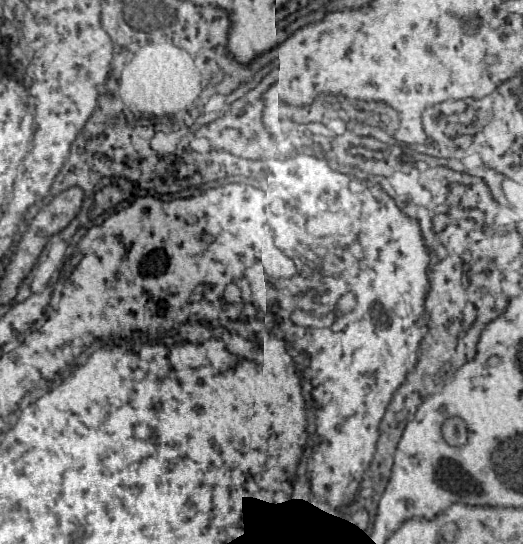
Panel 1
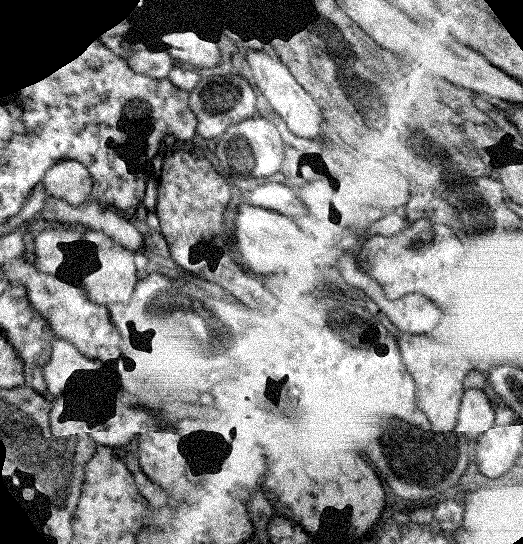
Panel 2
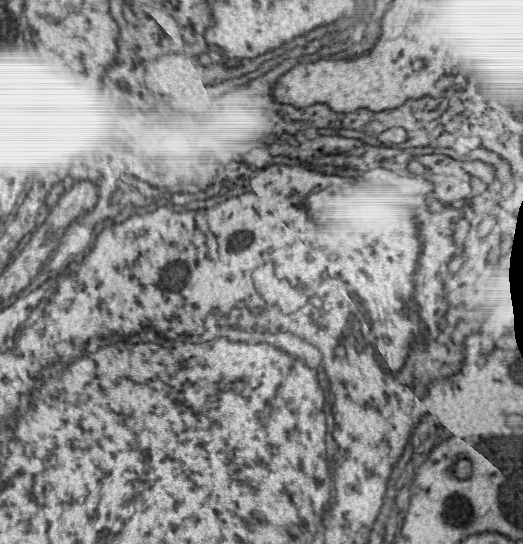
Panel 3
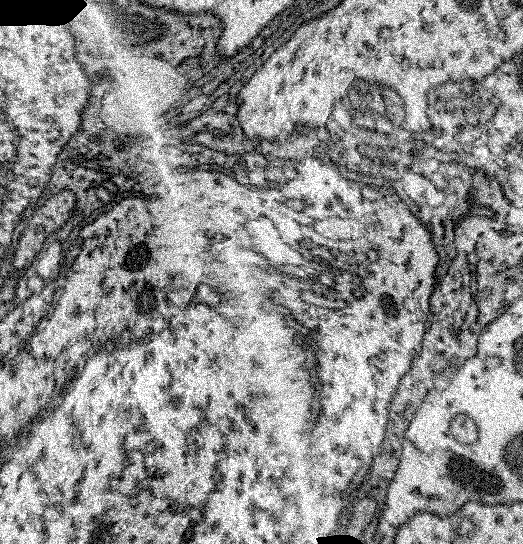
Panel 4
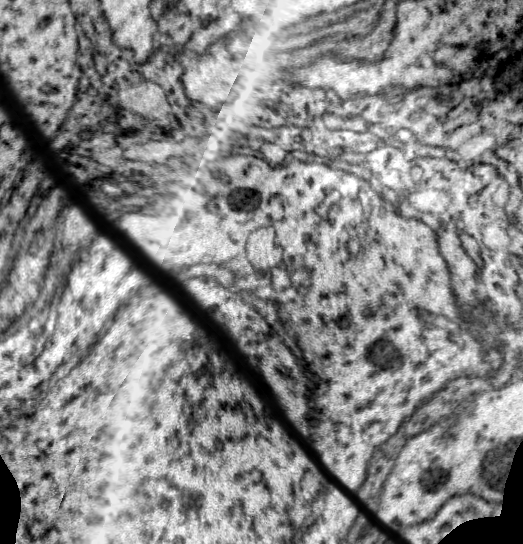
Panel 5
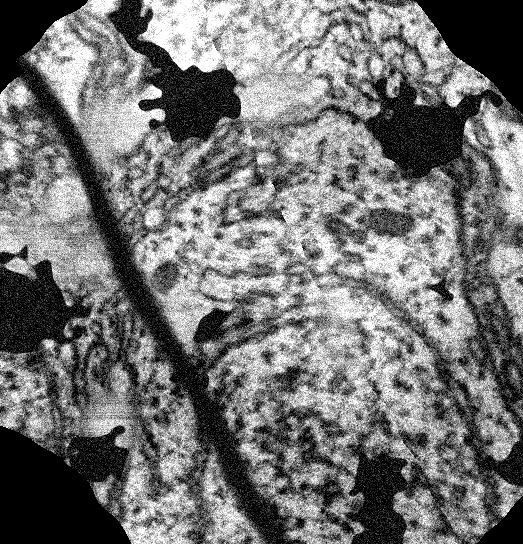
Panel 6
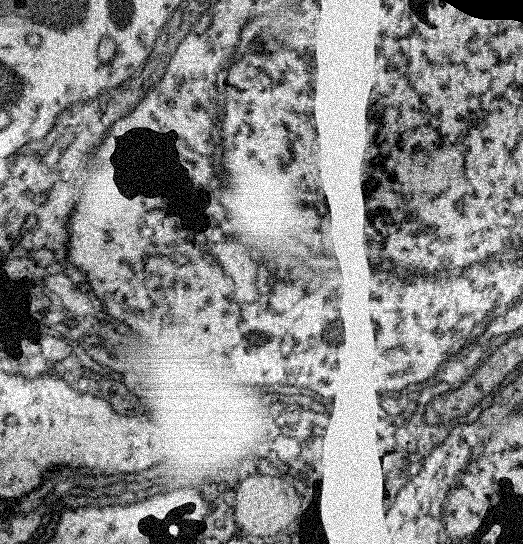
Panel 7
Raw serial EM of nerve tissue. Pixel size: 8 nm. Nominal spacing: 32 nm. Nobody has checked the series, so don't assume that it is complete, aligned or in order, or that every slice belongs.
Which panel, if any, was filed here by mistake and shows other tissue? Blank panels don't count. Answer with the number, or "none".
2

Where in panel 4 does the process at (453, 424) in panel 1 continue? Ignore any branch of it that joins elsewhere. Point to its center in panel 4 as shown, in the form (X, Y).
(464, 429)

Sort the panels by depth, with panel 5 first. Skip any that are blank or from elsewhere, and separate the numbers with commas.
5, 6, 3, 7, 1, 4

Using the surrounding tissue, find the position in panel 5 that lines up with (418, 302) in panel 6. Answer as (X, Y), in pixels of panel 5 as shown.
(330, 433)

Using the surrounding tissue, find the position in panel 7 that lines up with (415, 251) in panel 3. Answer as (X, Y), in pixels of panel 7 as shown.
(70, 218)

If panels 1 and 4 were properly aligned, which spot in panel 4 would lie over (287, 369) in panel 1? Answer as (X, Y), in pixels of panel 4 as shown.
(294, 339)

